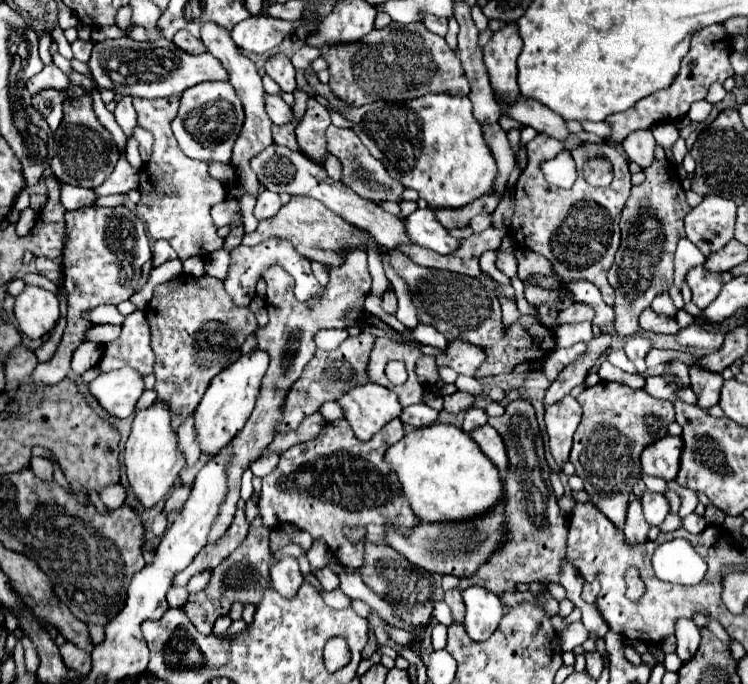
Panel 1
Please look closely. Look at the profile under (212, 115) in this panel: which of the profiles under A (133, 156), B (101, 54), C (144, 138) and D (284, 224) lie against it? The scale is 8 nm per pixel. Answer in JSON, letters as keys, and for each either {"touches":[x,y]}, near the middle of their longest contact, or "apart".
{"A":"apart","B":{"touches":[201,82]},"C":"apart","D":"apart"}

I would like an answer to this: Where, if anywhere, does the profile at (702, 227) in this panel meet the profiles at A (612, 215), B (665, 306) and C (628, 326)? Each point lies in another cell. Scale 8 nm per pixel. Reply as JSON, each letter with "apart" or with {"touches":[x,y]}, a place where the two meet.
{"A":"apart","B":"apart","C":{"touches":[684,222]}}

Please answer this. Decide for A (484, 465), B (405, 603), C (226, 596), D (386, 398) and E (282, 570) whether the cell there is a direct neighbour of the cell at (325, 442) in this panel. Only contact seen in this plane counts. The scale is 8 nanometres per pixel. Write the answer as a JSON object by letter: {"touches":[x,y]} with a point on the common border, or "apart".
{"A":{"touches":[399,480]},"B":{"touches":[364,547]},"C":{"touches":[261,524]},"D":{"touches":[372,435]},"E":"apart"}

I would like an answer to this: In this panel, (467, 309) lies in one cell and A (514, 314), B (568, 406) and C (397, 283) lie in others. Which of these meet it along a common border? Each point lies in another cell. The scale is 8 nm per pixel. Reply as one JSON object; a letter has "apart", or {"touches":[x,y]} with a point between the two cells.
{"A":{"touches":[500,316]},"B":"apart","C":{"touches":[407,285]}}

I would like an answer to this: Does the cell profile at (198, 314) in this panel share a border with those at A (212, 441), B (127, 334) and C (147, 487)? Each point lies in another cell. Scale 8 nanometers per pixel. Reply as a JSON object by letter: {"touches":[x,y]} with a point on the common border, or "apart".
{"A":{"touches":[211,382]},"B":{"touches":[150,340]},"C":{"touches":[169,413]}}

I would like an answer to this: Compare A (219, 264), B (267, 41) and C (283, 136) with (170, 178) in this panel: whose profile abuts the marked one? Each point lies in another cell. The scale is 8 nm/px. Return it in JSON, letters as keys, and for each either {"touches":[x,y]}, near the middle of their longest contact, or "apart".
{"A":{"touches":[211,252]},"B":"apart","C":"apart"}

